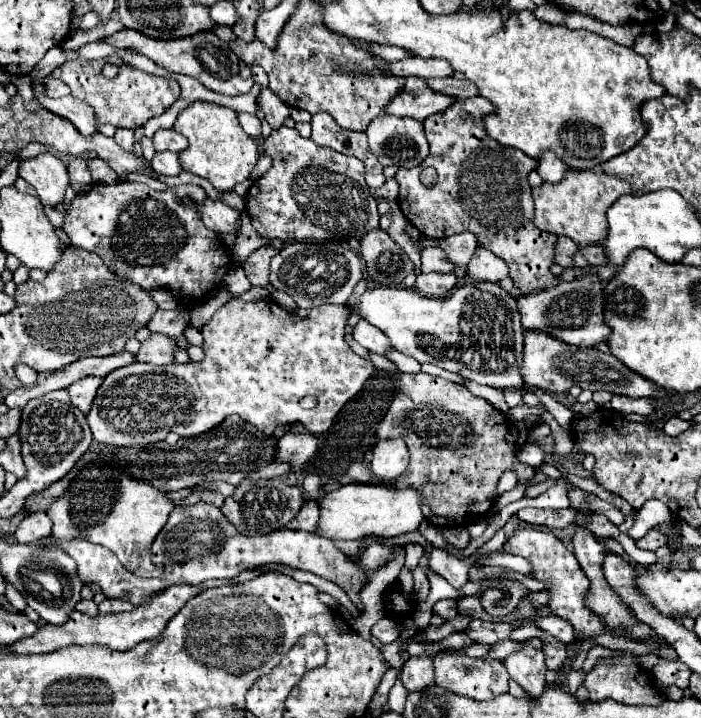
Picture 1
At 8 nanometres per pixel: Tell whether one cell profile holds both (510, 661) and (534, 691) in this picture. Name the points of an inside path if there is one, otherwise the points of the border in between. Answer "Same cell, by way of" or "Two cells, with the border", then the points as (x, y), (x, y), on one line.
Same cell, by way of (520, 677)

